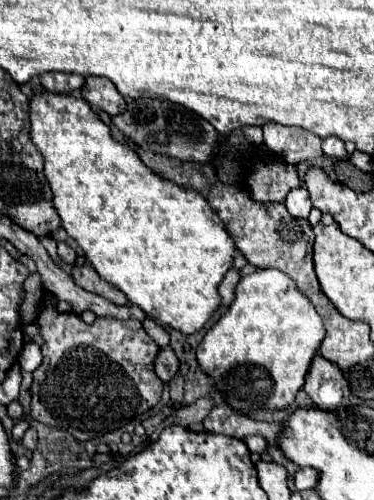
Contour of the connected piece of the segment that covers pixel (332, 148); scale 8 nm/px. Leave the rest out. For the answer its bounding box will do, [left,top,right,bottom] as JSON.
[323,137,349,161]

